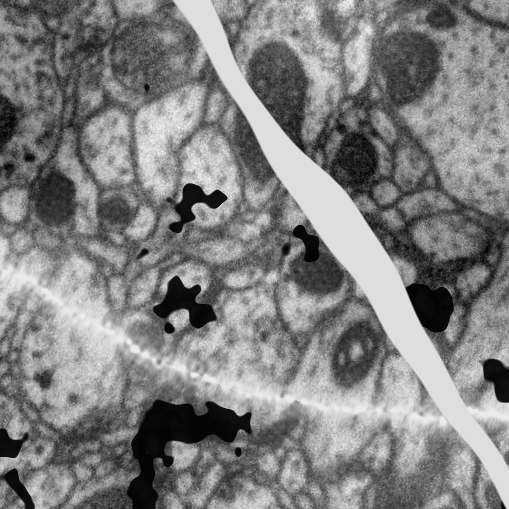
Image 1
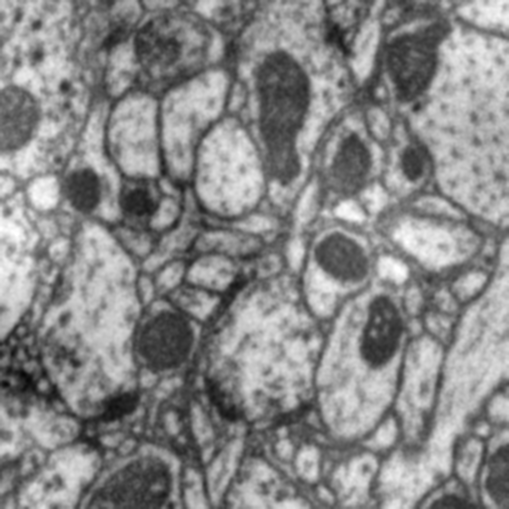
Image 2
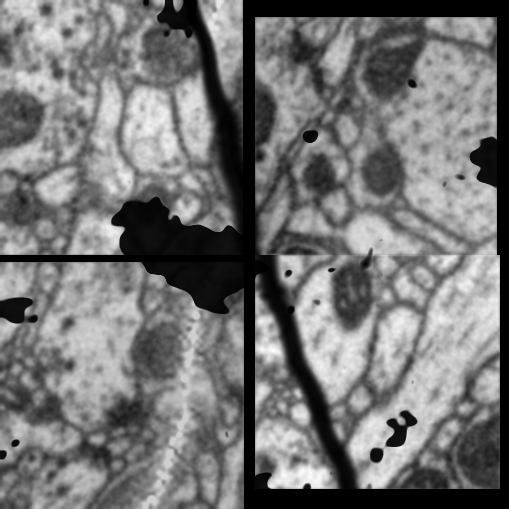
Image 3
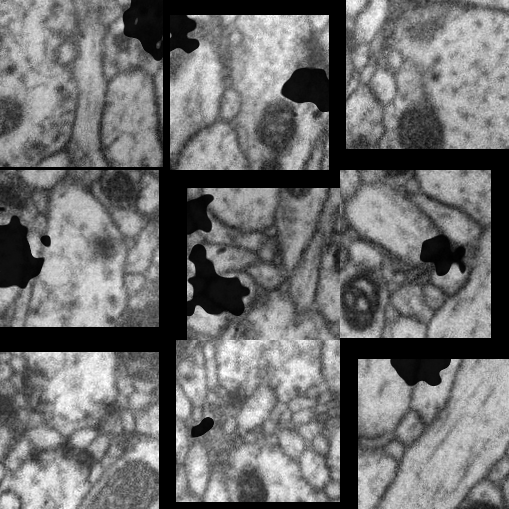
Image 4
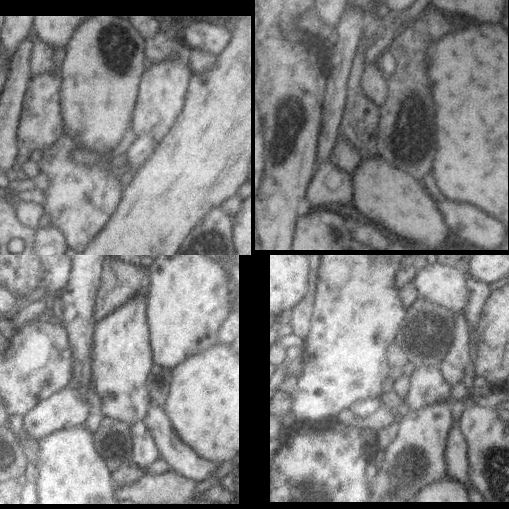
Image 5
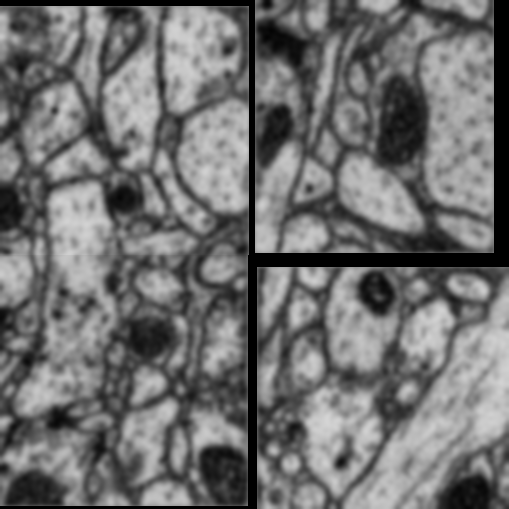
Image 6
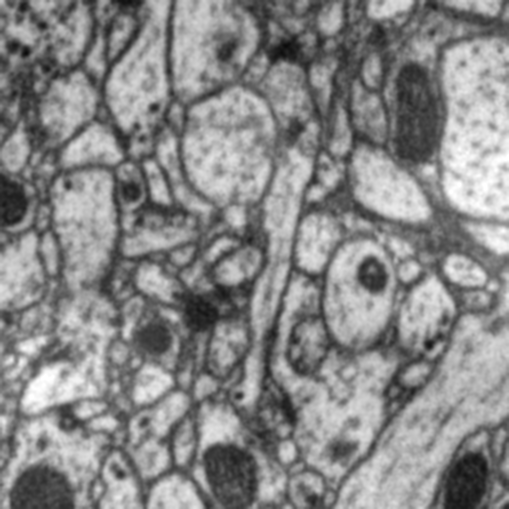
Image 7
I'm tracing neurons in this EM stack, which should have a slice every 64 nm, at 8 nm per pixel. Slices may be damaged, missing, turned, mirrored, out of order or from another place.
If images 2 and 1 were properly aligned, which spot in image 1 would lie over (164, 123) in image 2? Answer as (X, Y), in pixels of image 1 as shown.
(141, 129)

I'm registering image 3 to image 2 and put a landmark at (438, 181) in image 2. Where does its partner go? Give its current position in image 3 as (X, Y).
(407, 197)

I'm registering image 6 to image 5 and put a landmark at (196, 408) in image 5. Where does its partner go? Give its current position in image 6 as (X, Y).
(206, 164)

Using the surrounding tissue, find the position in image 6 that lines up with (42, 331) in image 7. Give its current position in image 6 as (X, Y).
(35, 328)

